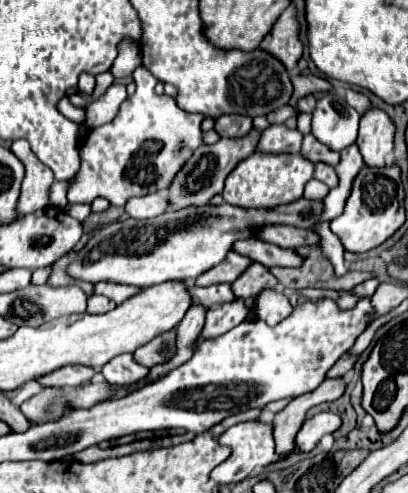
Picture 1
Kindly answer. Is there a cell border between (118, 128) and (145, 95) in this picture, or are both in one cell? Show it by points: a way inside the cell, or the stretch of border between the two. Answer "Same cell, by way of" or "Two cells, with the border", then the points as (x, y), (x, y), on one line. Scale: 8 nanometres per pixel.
Same cell, by way of (128, 127), (145, 107)

